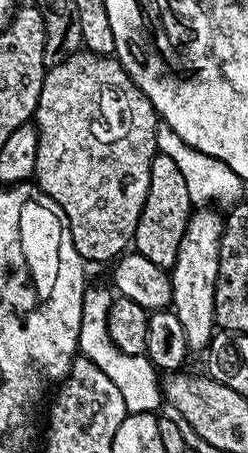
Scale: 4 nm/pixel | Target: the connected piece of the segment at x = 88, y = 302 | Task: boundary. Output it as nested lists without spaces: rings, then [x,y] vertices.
[[[88,286],[83,297],[83,313],[80,315],[78,352],[98,365],[103,373],[114,382],[123,396],[127,413],[156,412],[163,403],[163,391],[159,375],[153,363],[145,355],[125,354],[111,341],[107,333],[107,313],[113,304],[115,295],[108,286]]]

